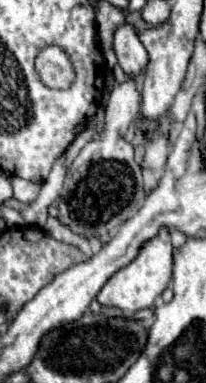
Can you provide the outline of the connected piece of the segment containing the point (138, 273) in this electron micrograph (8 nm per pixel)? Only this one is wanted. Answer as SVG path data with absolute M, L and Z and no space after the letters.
M160 229L160 233L140 249L138 257L130 265L126 265L124 269L120 269L116 275L112 275L108 279L108 283L100 289L96 299L104 307L118 307L122 311L132 313L132 311L138 311L138 309L152 307L154 299L160 297L160 293L170 283L170 279L172 279L170 233L168 233L168 229Z

